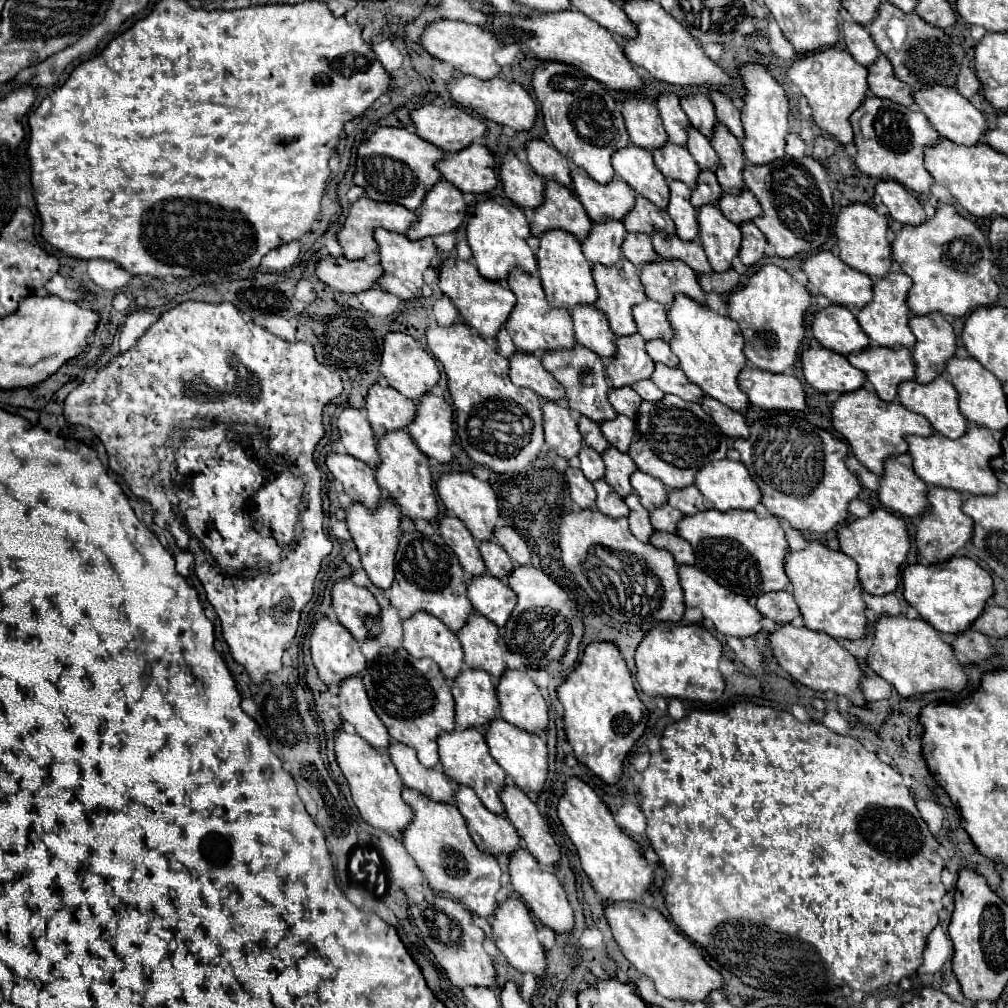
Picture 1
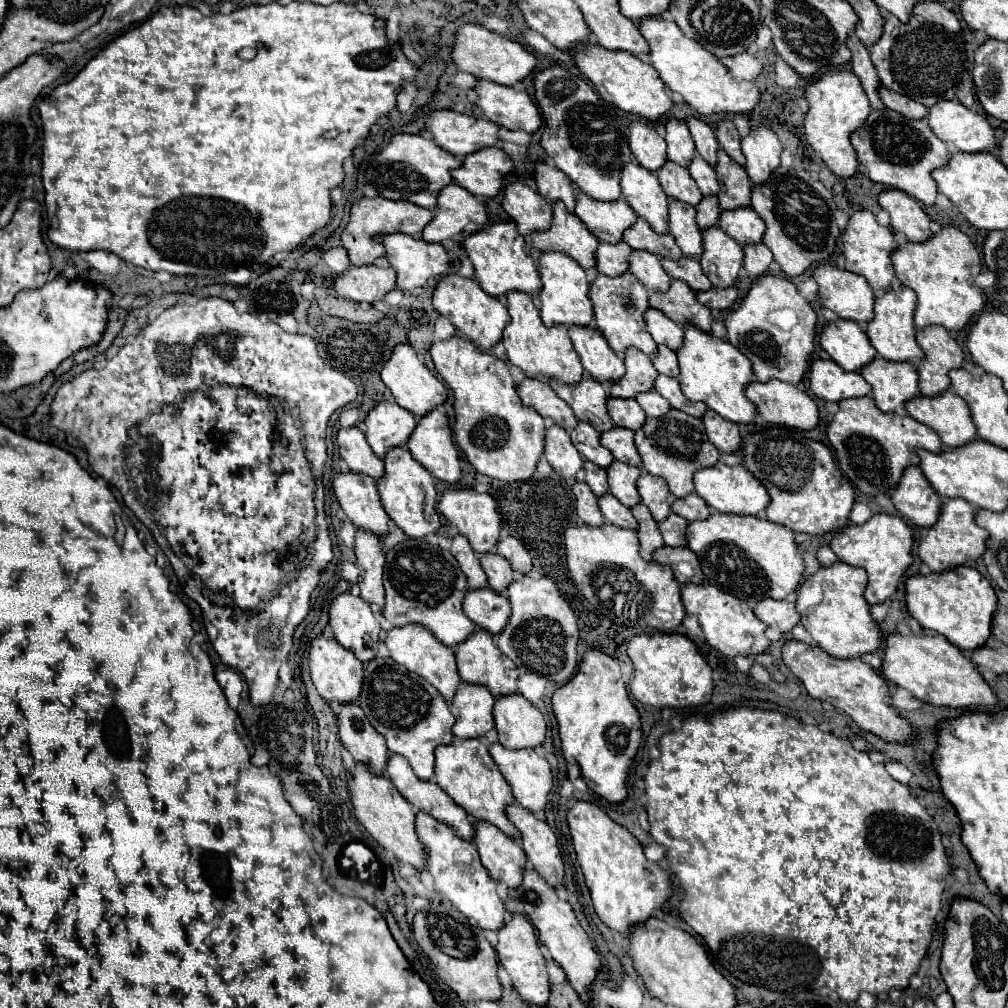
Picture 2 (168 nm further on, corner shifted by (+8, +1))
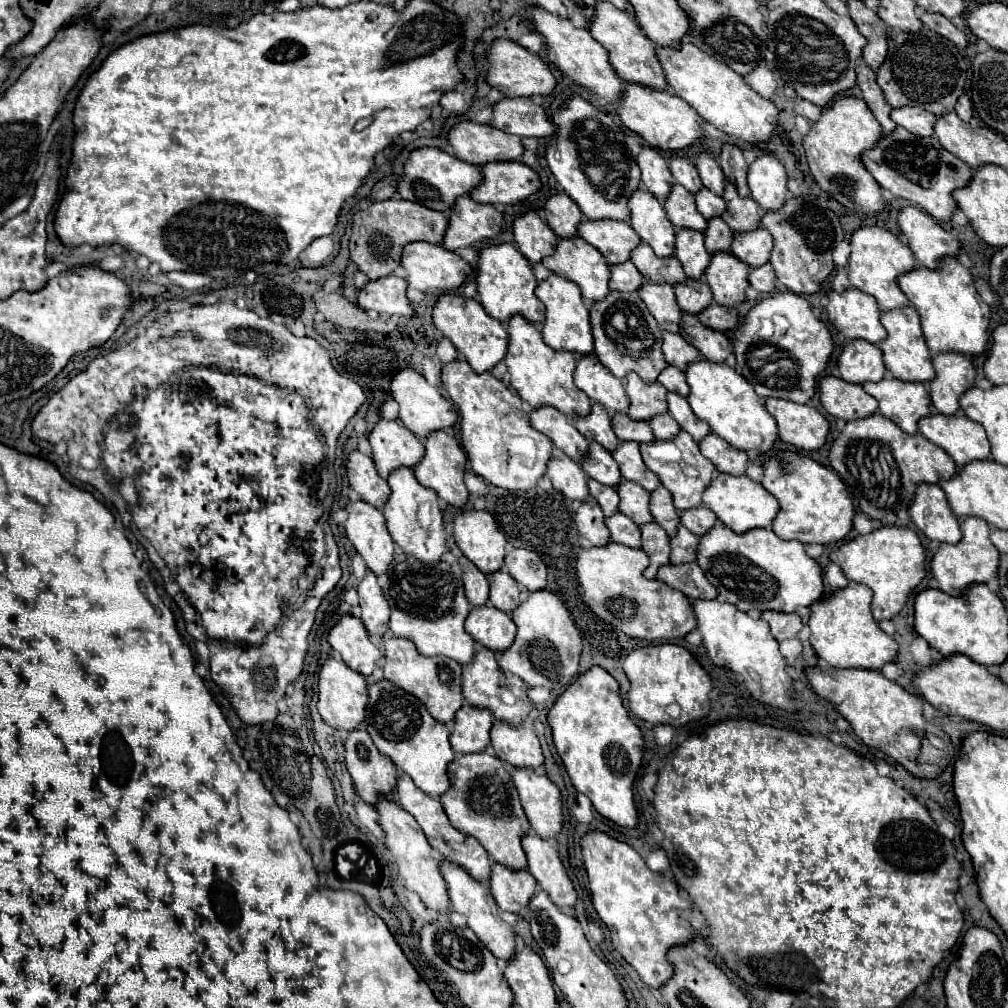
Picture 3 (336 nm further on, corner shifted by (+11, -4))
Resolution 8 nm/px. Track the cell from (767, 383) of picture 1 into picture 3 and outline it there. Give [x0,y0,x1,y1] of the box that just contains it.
[766,399,830,451]

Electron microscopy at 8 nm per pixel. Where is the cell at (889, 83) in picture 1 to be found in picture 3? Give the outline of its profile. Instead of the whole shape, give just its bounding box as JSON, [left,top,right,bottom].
[892,107,938,137]

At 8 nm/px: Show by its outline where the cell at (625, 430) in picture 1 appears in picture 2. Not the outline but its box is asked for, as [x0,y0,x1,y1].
[601,426,641,466]

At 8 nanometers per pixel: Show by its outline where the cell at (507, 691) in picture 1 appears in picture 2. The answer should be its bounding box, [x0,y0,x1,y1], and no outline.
[493,694,547,748]

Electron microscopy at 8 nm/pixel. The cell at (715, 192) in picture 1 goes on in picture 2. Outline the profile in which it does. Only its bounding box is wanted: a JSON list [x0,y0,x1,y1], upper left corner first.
[697,196,719,230]

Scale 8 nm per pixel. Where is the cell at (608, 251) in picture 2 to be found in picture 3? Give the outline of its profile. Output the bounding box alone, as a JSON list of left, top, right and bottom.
[610,261,644,293]

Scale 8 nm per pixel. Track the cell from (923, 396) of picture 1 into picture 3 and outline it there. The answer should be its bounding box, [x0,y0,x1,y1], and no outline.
[920,415,990,467]

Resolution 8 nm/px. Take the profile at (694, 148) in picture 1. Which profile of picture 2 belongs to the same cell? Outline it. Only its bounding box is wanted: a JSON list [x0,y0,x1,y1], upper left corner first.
[689,152,719,196]

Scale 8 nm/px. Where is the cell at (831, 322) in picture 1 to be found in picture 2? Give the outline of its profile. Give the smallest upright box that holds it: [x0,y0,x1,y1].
[821,320,875,372]

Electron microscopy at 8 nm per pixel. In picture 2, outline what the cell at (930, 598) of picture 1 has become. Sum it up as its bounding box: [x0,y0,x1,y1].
[905,566,997,650]

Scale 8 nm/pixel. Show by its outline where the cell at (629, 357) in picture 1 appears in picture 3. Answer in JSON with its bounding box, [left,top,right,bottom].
[626,373,666,421]

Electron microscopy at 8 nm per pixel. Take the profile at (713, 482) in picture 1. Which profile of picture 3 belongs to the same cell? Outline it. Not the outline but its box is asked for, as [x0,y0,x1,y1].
[702,473,778,535]

